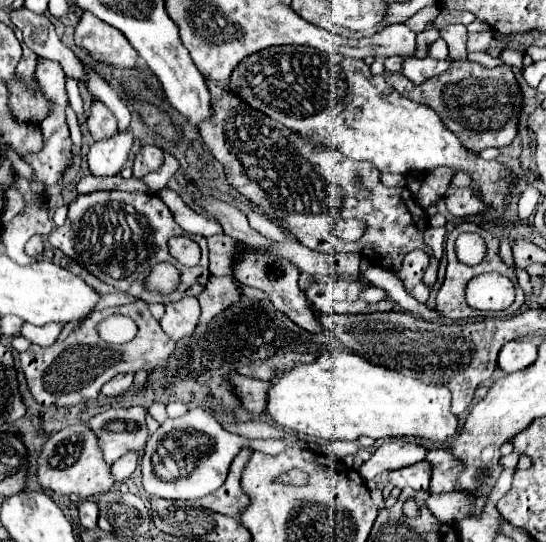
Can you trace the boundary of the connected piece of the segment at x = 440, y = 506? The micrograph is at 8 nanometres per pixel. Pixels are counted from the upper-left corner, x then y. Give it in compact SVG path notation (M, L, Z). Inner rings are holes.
M440 493L440 495L430 495L426 499L426 507L430 509L430 513L434 517L438 517L438 521L446 521L446 523L454 523L466 517L466 513L472 511L472 499L464 493Z

